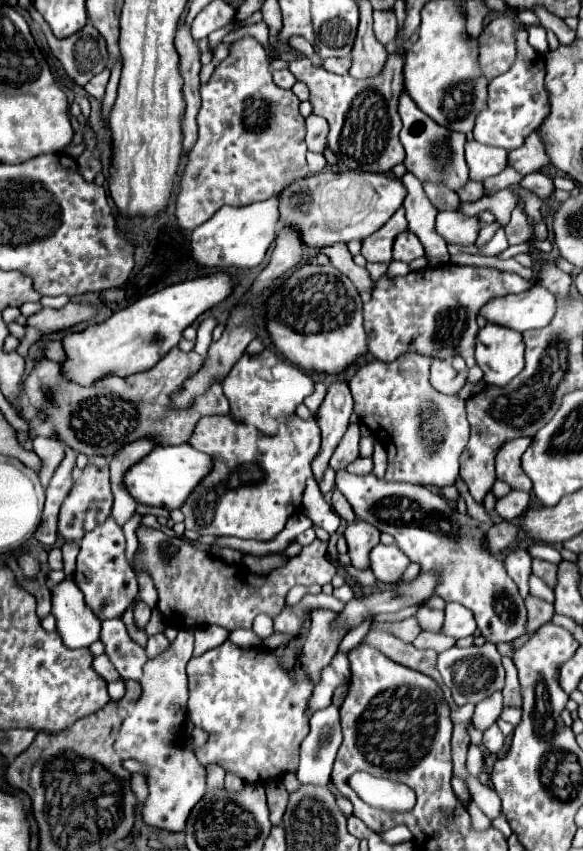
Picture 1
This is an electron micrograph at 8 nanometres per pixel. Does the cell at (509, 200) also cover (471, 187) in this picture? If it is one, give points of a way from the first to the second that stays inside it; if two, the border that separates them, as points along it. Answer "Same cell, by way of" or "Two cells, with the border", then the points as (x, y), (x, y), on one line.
Two cells, with the border (460, 201), (477, 201), (478, 199), (480, 199), (480, 197), (482, 197), (482, 195), (485, 195), (486, 193)

